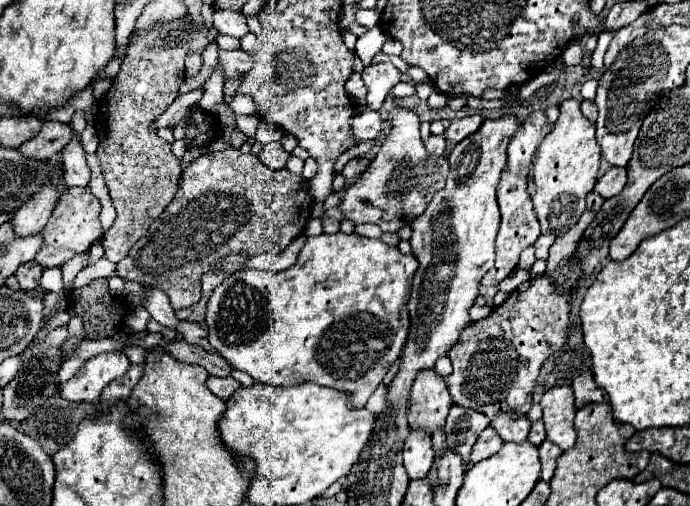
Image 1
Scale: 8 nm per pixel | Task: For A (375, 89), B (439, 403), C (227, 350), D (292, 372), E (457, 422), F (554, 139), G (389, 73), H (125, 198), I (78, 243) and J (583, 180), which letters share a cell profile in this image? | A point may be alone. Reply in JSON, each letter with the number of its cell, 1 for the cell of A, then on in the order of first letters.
{"A":1,"B":2,"C":3,"D":3,"E":4,"F":5,"G":1,"H":6,"I":7,"J":5}

